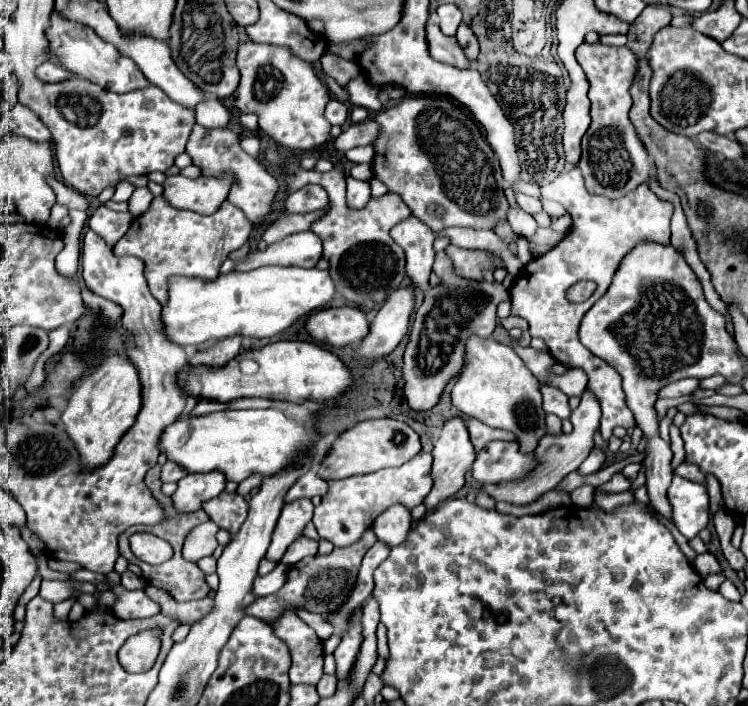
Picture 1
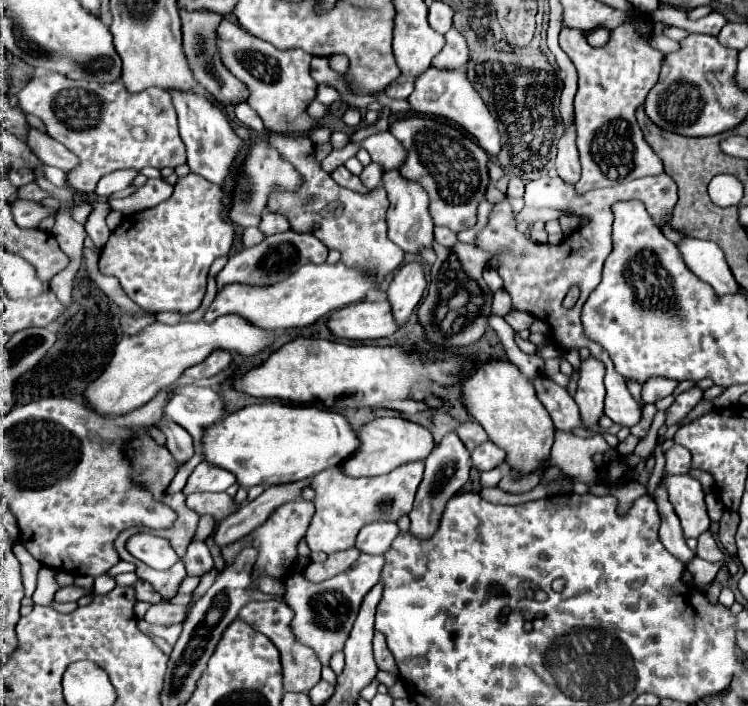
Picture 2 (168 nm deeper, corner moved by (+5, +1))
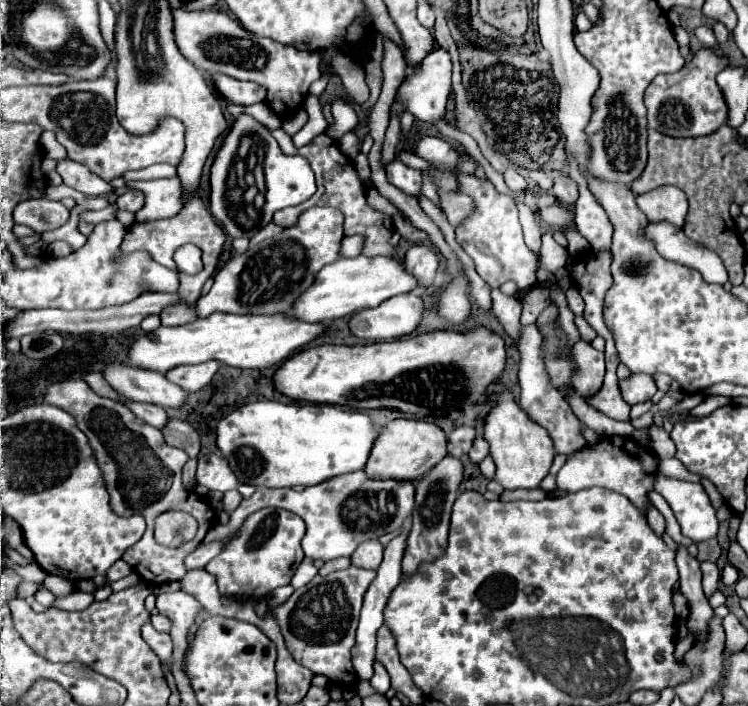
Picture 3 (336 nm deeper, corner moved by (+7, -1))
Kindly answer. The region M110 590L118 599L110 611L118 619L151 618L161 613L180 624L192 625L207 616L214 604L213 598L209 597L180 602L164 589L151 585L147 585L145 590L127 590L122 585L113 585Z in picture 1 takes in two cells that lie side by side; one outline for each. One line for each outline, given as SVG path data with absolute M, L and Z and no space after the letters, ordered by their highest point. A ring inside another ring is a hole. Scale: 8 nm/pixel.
M113 585L110 590L118 599L110 611L118 619L151 618L160 613L160 606L146 595L145 590L127 590L122 585Z
M151 585L146 586L145 593L160 606L161 614L186 625L192 625L207 616L208 612L212 611L214 604L213 598L209 597L180 602L172 598L164 589Z

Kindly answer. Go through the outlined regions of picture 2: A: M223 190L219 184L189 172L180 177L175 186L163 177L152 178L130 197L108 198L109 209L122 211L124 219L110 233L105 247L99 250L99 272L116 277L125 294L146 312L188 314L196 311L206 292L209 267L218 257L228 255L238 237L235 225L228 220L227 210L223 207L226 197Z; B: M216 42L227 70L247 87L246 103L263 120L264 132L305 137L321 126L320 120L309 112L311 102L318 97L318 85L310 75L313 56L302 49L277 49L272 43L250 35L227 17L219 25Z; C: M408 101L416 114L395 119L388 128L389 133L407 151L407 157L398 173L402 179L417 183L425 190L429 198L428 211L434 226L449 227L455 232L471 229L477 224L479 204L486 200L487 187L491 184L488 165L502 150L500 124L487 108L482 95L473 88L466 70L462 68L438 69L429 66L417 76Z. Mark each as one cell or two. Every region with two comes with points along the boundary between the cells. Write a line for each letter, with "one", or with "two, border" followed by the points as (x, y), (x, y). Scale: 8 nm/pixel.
A: two, border (174, 186), (169, 198), (124, 216)
B: one
C: two, border (416, 114), (441, 117), (463, 127), (491, 159)

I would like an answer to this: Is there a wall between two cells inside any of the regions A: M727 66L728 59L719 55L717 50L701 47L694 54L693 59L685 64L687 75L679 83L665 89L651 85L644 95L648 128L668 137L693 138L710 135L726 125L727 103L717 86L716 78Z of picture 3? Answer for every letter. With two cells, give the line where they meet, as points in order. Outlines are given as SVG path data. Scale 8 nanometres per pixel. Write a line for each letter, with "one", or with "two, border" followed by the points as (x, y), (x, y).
A: one

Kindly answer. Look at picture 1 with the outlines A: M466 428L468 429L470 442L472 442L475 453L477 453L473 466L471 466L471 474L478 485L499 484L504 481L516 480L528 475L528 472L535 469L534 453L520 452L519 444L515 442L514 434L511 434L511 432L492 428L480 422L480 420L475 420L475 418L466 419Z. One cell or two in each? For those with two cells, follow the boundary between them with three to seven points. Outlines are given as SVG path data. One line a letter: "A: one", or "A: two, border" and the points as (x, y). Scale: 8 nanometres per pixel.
A: two, border (513, 440), (493, 440), (487, 442), (476, 452)

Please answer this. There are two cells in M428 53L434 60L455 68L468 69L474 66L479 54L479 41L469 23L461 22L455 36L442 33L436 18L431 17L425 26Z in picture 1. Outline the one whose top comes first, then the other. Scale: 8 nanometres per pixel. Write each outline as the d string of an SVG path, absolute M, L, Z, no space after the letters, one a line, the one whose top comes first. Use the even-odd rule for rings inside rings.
M431 17L427 20L425 33L428 53L431 54L434 60L461 69L474 66L474 62L464 55L464 51L461 50L456 37L447 36L440 31L436 18Z
M461 22L457 28L456 41L458 42L464 55L475 62L479 54L479 41L474 32L470 29L469 23Z

